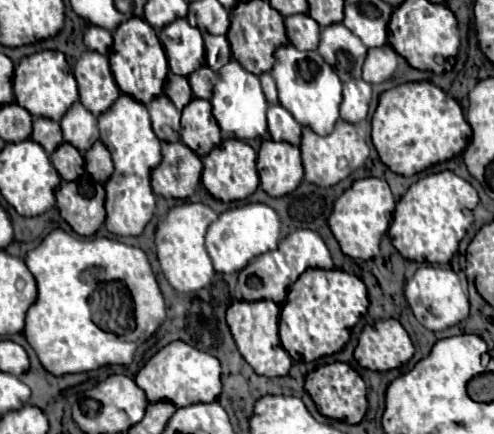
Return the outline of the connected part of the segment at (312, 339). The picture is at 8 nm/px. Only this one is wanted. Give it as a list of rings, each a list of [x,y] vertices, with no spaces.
[[[306,269],[288,293],[280,315],[280,343],[294,361],[314,361],[338,353],[350,339],[350,329],[368,309],[362,279],[342,269]]]

